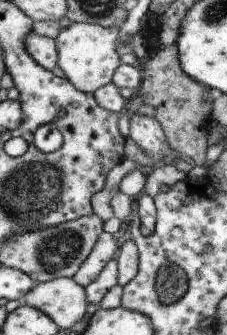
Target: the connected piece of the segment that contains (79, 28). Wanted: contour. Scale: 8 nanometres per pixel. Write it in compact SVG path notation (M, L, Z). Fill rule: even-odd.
M72 23L63 30L55 39L59 49L59 67L66 78L83 92L97 92L114 81L115 72L121 63L120 50L118 48L119 29L115 27L103 27L95 23Z

